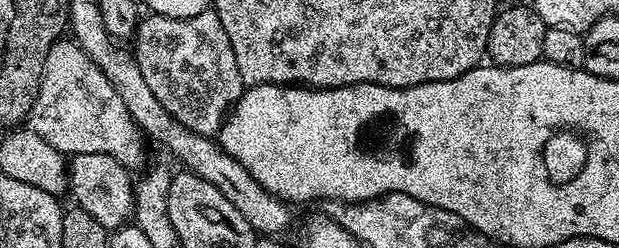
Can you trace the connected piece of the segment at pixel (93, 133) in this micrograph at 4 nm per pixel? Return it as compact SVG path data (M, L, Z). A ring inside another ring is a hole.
M68 37L57 39L54 45L50 45L50 53L46 53L46 66L42 68L42 81L32 106L30 130L38 133L42 141L58 149L65 157L82 153L106 153L129 169L135 169L144 159L145 136L126 109L122 97L114 93L114 85L106 81L102 69L98 69L98 65L86 57L84 50Z

